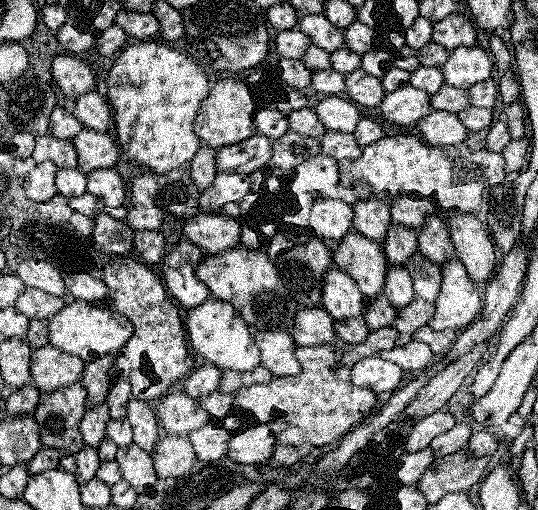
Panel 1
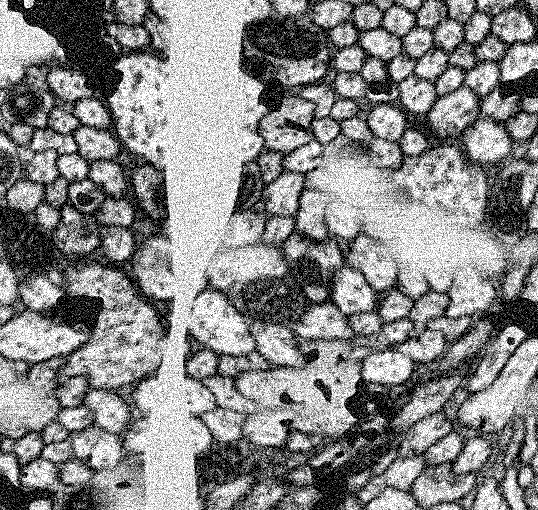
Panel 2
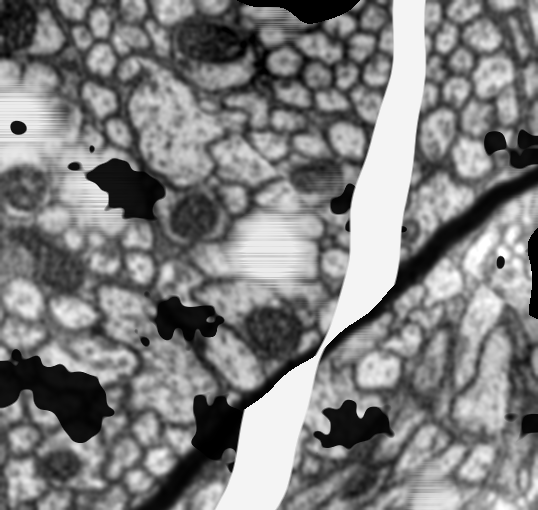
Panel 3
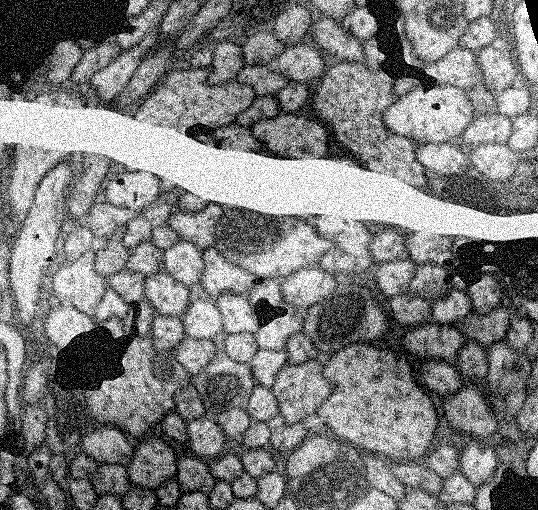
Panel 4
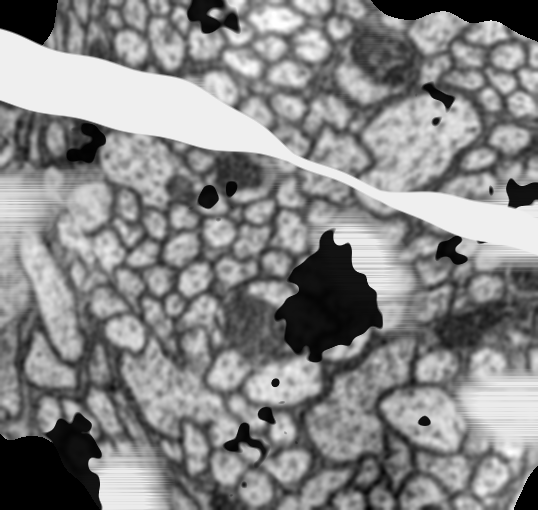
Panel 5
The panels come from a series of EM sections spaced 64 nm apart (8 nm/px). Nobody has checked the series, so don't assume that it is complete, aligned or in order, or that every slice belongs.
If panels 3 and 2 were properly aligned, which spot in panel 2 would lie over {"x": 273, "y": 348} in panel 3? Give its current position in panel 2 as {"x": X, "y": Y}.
{"x": 272, "y": 315}

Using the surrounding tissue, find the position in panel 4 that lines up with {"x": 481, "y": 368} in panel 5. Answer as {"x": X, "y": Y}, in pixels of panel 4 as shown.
{"x": 485, "y": 160}

